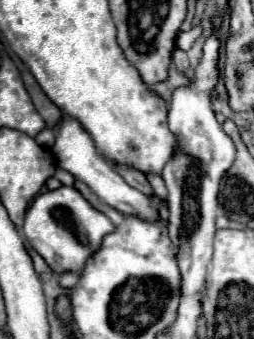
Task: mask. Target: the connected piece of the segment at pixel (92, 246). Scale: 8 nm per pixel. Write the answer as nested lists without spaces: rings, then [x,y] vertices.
[[[59,187],[55,191],[41,193],[25,215],[23,235],[27,243],[47,261],[55,273],[81,273],[87,257],[99,251],[103,237],[115,231],[115,223],[101,211],[97,211],[75,187]]]

